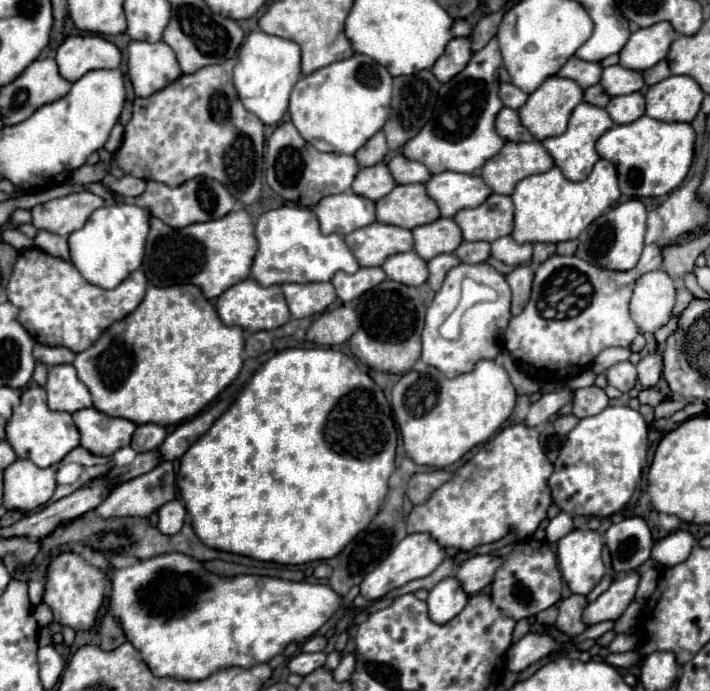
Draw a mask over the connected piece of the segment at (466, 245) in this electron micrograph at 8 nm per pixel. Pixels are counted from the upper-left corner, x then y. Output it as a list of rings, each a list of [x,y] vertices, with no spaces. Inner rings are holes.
[[[464,241],[456,249],[456,255],[460,257],[462,263],[484,263],[490,257],[490,243],[486,243],[486,241],[476,241],[476,243]]]

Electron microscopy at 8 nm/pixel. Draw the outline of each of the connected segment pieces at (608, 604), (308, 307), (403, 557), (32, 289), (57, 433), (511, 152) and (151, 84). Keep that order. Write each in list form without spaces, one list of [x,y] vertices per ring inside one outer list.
[[[636,571],[618,577],[618,581],[614,581],[594,603],[586,605],[582,621],[586,625],[596,625],[600,621],[616,621],[634,599],[638,579],[640,575]]]
[[[284,283],[282,291],[286,295],[286,303],[294,319],[322,313],[336,299],[332,283]]]
[[[414,533],[414,535],[408,535],[404,537],[394,549],[392,553],[374,569],[370,571],[362,583],[360,583],[360,593],[366,597],[366,599],[382,599],[384,595],[388,595],[390,591],[414,581],[414,579],[420,579],[420,577],[426,577],[430,575],[446,557],[446,551],[434,541],[430,539],[430,535],[424,535],[424,533]]]
[[[26,249],[16,259],[14,271],[6,285],[8,301],[20,307],[20,321],[24,329],[42,345],[50,347],[68,347],[74,353],[88,349],[100,333],[110,327],[114,321],[132,313],[144,293],[148,279],[142,269],[130,273],[116,289],[106,291],[88,283],[70,261],[58,261],[56,257],[46,257],[40,249]]]
[[[32,385],[22,393],[22,403],[14,409],[12,419],[6,425],[6,441],[10,441],[20,459],[30,459],[38,467],[52,467],[80,445],[80,433],[72,421],[72,415],[48,409],[44,387]]]
[[[506,141],[502,151],[482,167],[480,175],[494,193],[512,195],[518,181],[530,175],[546,173],[552,167],[554,159],[550,157],[550,153],[546,153],[540,141],[530,143]]]
[[[132,41],[128,45],[128,75],[136,97],[150,97],[176,81],[182,71],[174,51],[164,41]]]

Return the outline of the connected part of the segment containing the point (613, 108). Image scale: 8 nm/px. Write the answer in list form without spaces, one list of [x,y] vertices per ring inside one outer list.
[[[630,93],[630,95],[622,95],[622,97],[612,97],[606,111],[610,113],[614,123],[618,123],[618,125],[636,121],[646,111],[644,95],[642,93]]]

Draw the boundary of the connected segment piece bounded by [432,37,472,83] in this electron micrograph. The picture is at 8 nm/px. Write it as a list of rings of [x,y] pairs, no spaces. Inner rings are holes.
[[[460,37],[460,39],[452,39],[446,45],[446,53],[434,63],[432,73],[438,77],[440,83],[450,81],[454,75],[458,75],[470,61],[472,51],[470,51],[470,39],[468,37]]]

